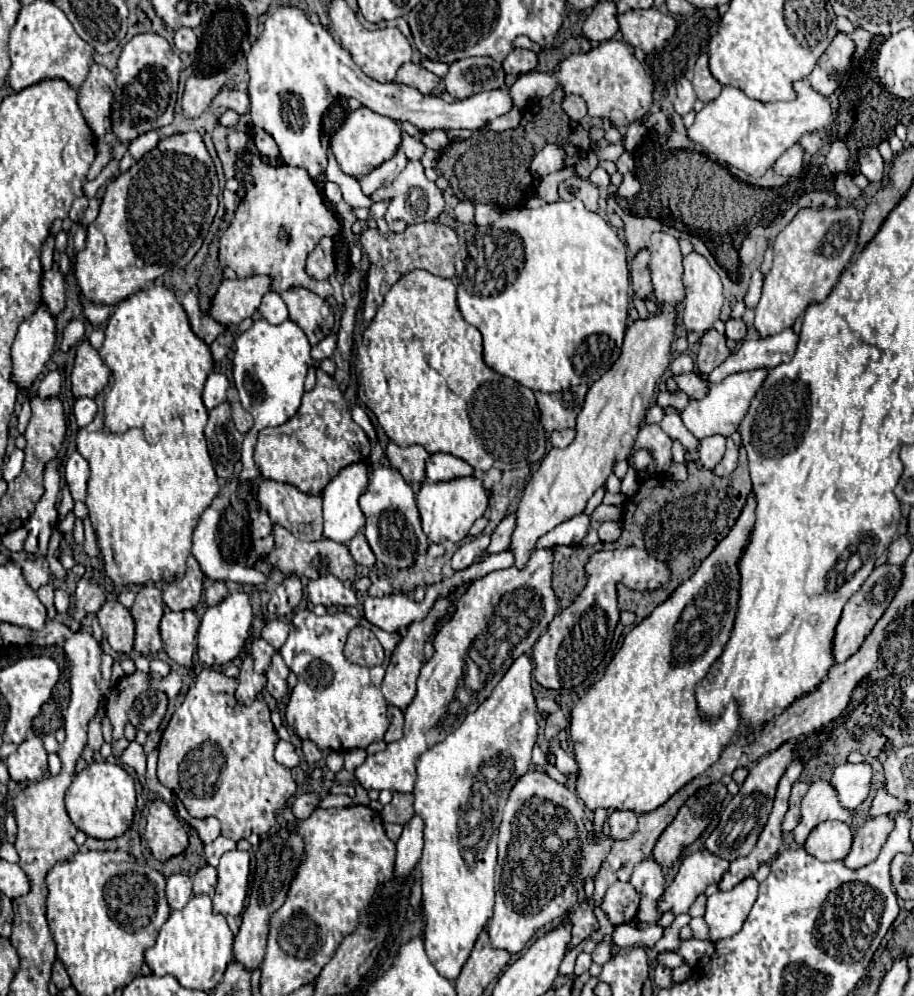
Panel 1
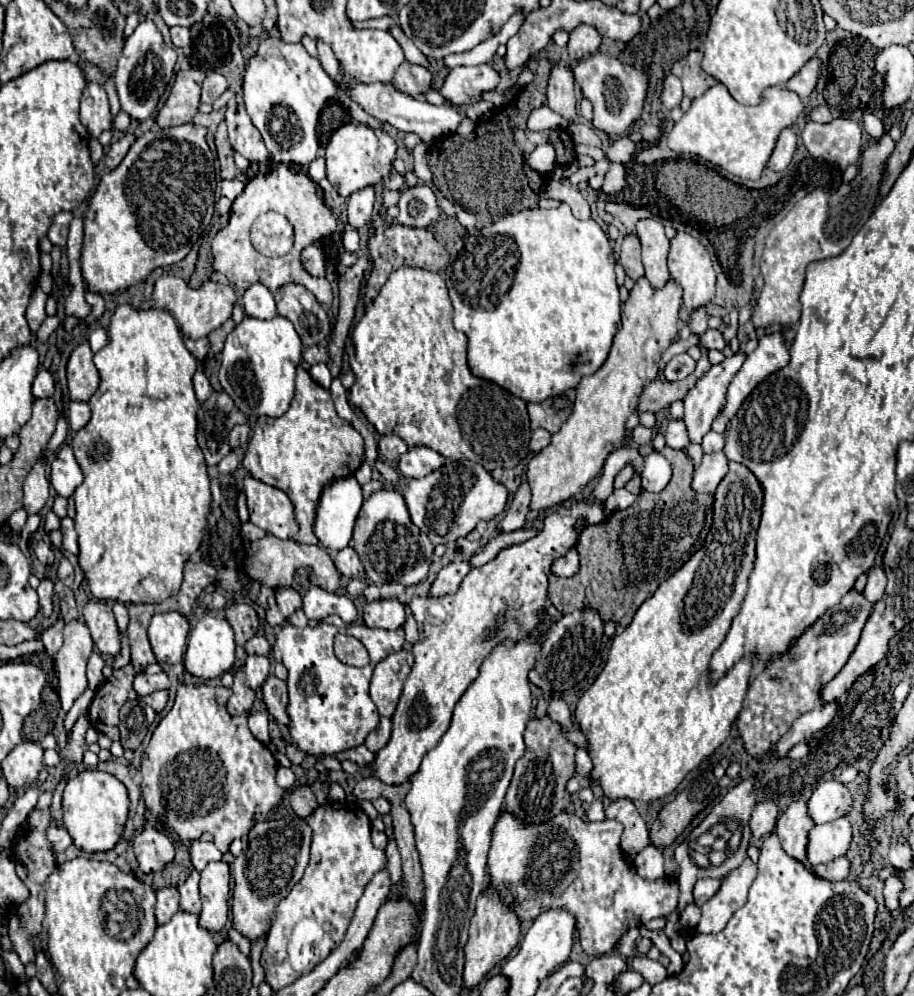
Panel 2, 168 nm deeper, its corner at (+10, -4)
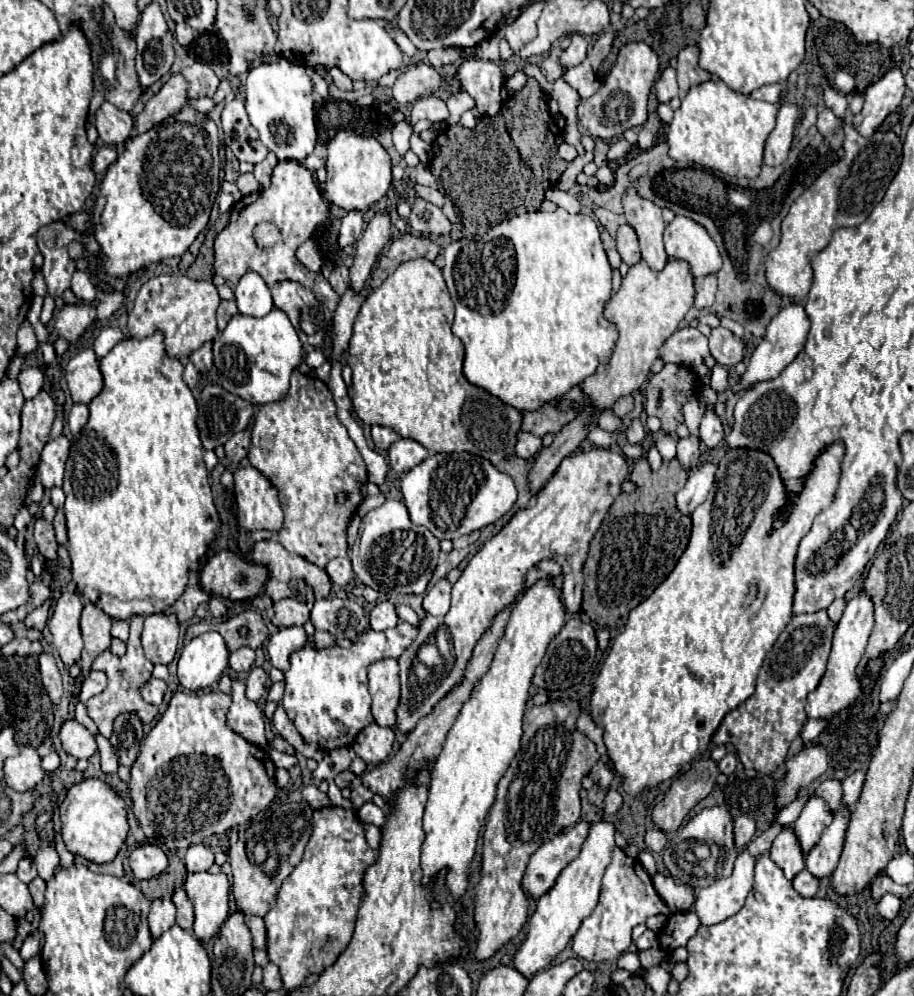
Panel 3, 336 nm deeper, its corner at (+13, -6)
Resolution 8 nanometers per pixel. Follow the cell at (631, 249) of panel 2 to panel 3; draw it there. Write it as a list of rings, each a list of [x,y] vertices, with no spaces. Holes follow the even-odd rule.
[[[622,225],[618,229],[618,235],[616,235],[616,249],[622,257],[622,261],[626,265],[636,265],[640,261],[640,249],[638,249],[638,237],[636,237],[636,231],[630,227],[630,225]]]

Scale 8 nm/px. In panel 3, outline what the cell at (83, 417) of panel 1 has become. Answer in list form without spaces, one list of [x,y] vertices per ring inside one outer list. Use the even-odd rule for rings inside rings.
[[[74,403],[70,415],[68,415],[68,427],[72,433],[78,433],[88,421],[88,405],[82,403]]]

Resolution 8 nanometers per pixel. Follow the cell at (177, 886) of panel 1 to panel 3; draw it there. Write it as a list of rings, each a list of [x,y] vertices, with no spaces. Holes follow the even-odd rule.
[[[154,899],[152,901],[148,921],[150,921],[150,931],[152,931],[154,939],[160,937],[164,931],[168,931],[174,925],[174,915],[176,915],[176,907],[170,899]]]

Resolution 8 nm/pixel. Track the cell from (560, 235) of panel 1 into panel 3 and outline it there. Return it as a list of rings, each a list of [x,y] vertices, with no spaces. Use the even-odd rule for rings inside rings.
[[[556,209],[554,213],[542,213],[542,211],[534,211],[534,213],[524,213],[524,215],[516,215],[510,217],[498,225],[494,225],[490,231],[486,231],[484,235],[476,235],[476,237],[464,237],[460,241],[454,241],[450,245],[446,245],[444,249],[444,257],[446,257],[446,265],[442,269],[444,273],[444,281],[446,287],[452,295],[454,307],[456,307],[456,317],[452,323],[452,333],[456,337],[460,337],[460,341],[466,347],[466,357],[464,357],[464,375],[472,385],[478,385],[482,389],[486,389],[488,393],[496,395],[498,399],[502,399],[504,403],[516,407],[518,411],[536,411],[542,407],[542,403],[562,397],[564,393],[568,393],[574,385],[578,385],[582,379],[594,375],[598,371],[598,365],[606,365],[610,355],[612,355],[612,347],[616,343],[616,325],[608,323],[608,319],[604,319],[604,307],[612,295],[612,269],[606,257],[606,251],[602,247],[602,239],[600,239],[600,231],[594,219],[590,219],[588,215],[568,215],[564,209]],[[498,271],[504,277],[504,287],[506,287],[506,299],[498,299]]]

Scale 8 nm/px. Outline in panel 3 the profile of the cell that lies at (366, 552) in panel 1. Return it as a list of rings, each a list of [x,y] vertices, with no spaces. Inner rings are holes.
[[[336,557],[332,561],[328,561],[326,565],[326,573],[330,575],[330,579],[338,585],[348,585],[352,579],[354,579],[354,571],[352,571],[352,565],[350,565],[350,559],[348,557]]]

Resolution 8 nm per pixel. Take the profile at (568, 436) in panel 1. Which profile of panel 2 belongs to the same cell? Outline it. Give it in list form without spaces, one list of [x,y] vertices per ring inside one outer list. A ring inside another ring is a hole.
[[[537,429],[537,431],[533,431],[533,435],[531,435],[529,447],[531,447],[533,453],[539,453],[543,447],[549,445],[549,441],[551,441],[551,433],[545,431],[545,429]]]

